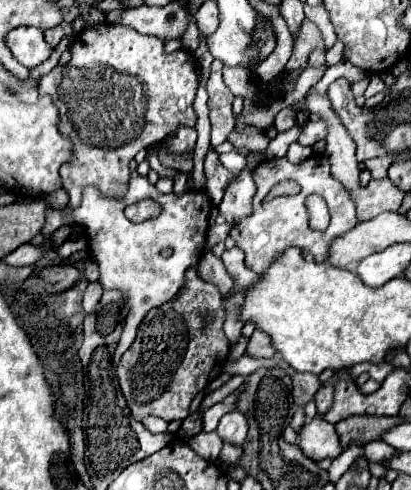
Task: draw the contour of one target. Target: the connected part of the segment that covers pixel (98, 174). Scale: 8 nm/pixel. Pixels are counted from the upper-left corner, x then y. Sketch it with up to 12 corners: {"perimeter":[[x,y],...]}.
{"perimeter":[[84,28],[38,80],[76,156],[68,206],[196,124],[194,56]]}

